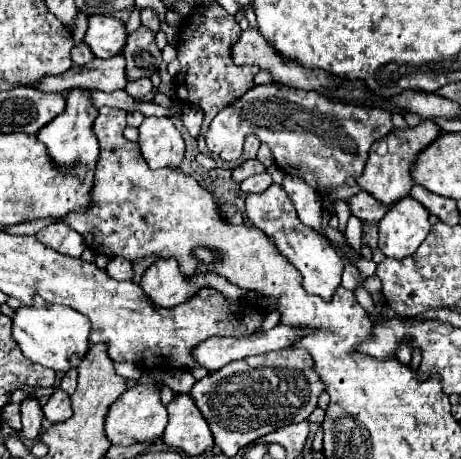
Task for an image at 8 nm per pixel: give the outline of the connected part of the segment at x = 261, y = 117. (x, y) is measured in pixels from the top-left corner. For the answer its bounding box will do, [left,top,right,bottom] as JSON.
[206,83,392,195]

